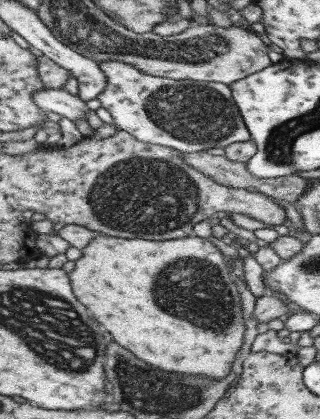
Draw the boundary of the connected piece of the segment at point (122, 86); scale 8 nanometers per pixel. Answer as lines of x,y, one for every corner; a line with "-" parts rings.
98,61
97,65
105,76
106,84
102,92
96,95
96,100
110,113
116,130
127,132
140,142
172,148
179,153
190,153
224,148
233,142
246,142
250,139
227,84
153,77
131,64
118,61

